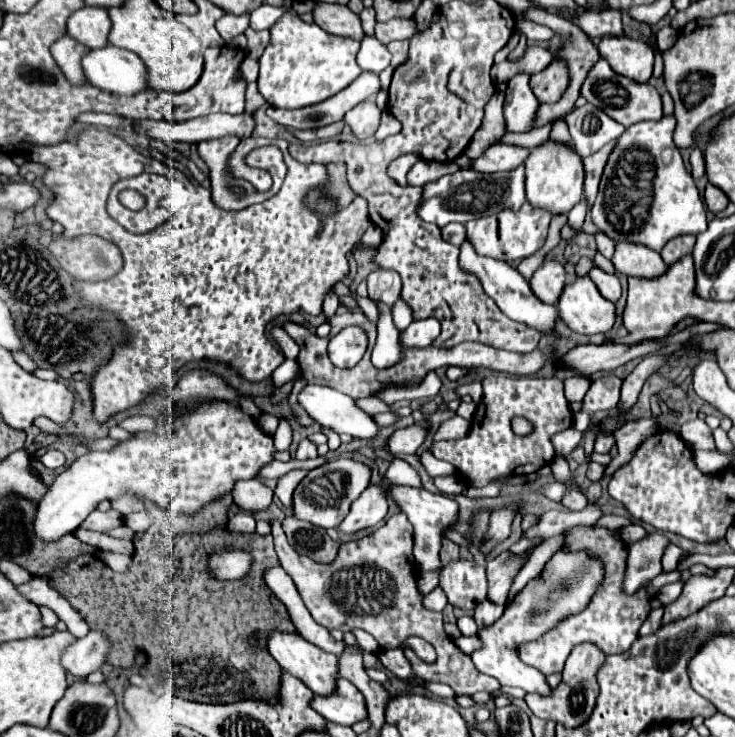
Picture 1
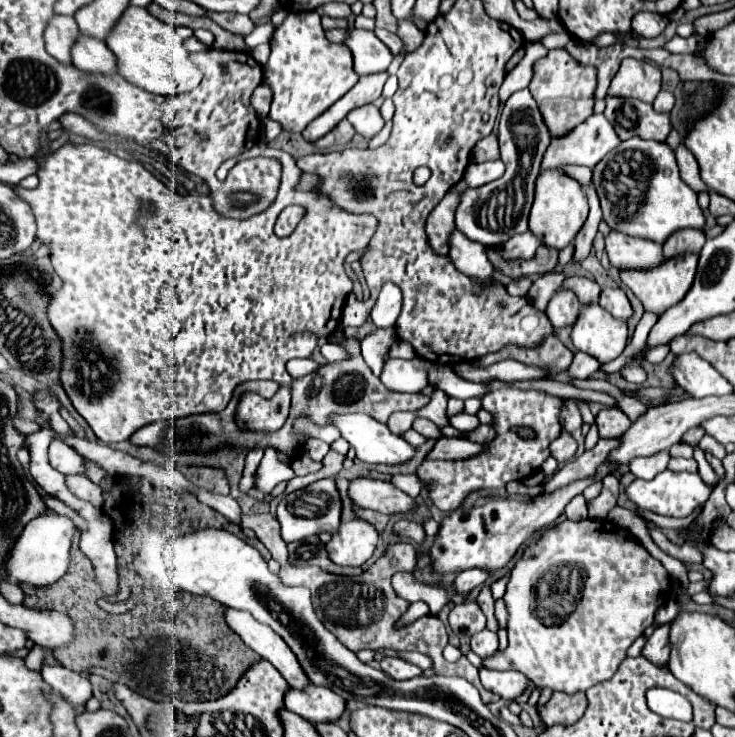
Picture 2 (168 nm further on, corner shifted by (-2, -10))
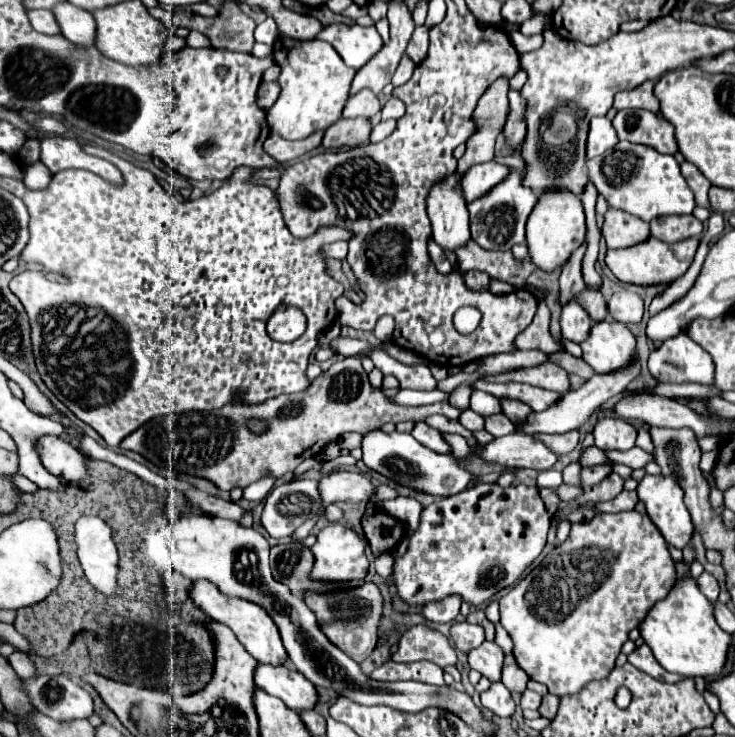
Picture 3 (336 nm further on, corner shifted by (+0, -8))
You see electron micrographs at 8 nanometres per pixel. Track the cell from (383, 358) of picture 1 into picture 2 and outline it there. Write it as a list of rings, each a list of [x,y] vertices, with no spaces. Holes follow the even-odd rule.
[[[387,358],[379,378],[389,390],[419,392],[429,384],[429,380],[427,380],[429,368],[431,368],[431,364],[425,362],[425,360],[401,362],[401,360]]]

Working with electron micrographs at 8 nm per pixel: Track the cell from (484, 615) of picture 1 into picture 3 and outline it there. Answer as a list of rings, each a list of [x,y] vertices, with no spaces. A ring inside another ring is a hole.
[[[483,642],[479,648],[469,652],[469,664],[473,670],[489,678],[489,682],[499,682],[503,668],[503,650],[495,642]]]

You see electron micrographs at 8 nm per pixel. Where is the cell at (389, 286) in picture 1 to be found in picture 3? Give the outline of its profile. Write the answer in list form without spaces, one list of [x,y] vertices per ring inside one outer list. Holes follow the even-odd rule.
[[[383,316],[383,318],[379,318],[373,334],[375,334],[381,342],[389,342],[389,340],[391,340],[391,334],[393,334],[393,328],[395,328],[393,318],[391,318],[391,316]]]

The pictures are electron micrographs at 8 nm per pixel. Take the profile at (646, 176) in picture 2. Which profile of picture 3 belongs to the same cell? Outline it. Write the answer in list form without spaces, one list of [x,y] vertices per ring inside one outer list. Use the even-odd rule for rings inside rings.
[[[623,140],[613,150],[591,158],[587,170],[597,192],[607,198],[609,206],[635,214],[645,222],[665,214],[691,214],[695,208],[693,192],[683,180],[677,160],[669,154],[659,154],[655,148]]]

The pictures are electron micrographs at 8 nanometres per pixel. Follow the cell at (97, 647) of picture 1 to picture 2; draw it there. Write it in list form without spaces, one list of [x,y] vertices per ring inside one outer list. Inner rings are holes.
[[[61,664],[55,666],[43,666],[43,678],[49,682],[51,688],[55,688],[65,700],[71,704],[85,704],[91,696],[91,682],[85,674],[75,672],[71,668],[65,668]]]

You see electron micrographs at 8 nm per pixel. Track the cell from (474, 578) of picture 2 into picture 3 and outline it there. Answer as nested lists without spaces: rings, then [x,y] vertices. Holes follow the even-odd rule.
[[[447,596],[445,600],[441,602],[433,602],[433,604],[427,604],[421,614],[425,620],[429,622],[435,622],[435,624],[449,624],[449,622],[455,622],[457,616],[459,616],[459,606],[461,606],[461,600],[459,596]]]

